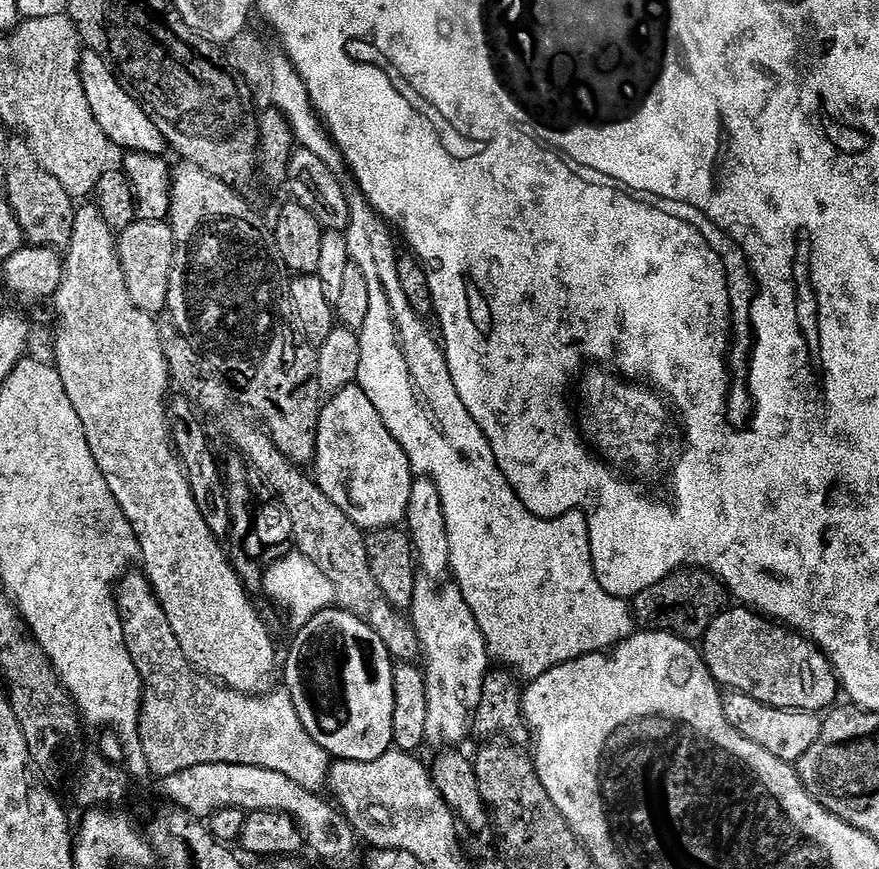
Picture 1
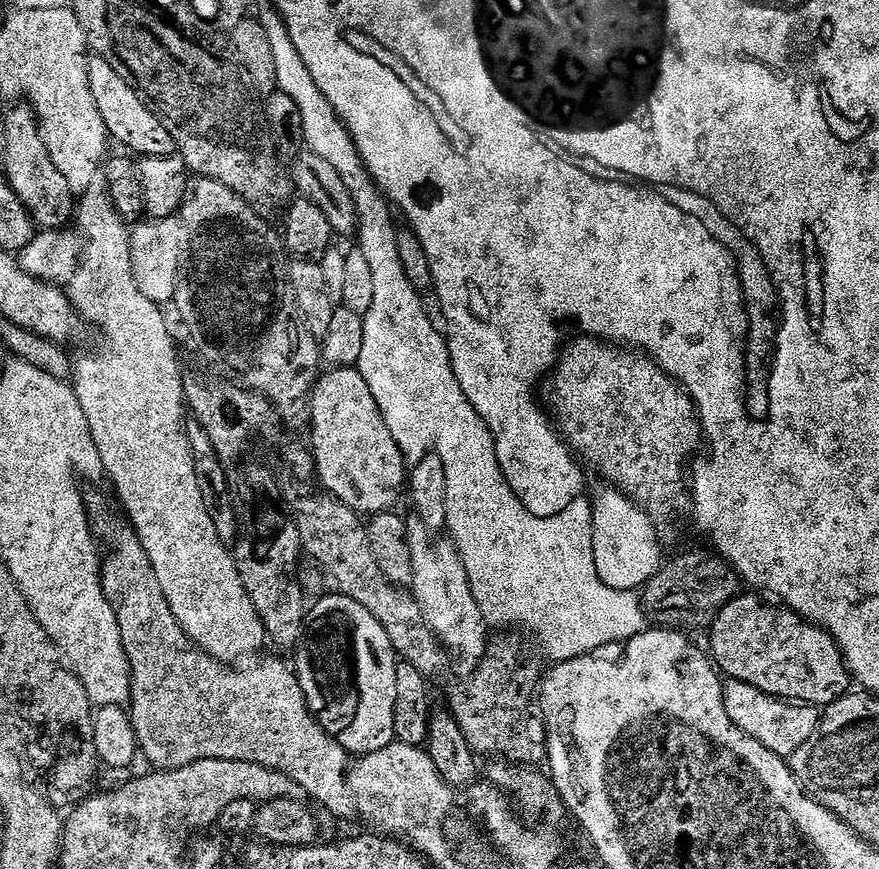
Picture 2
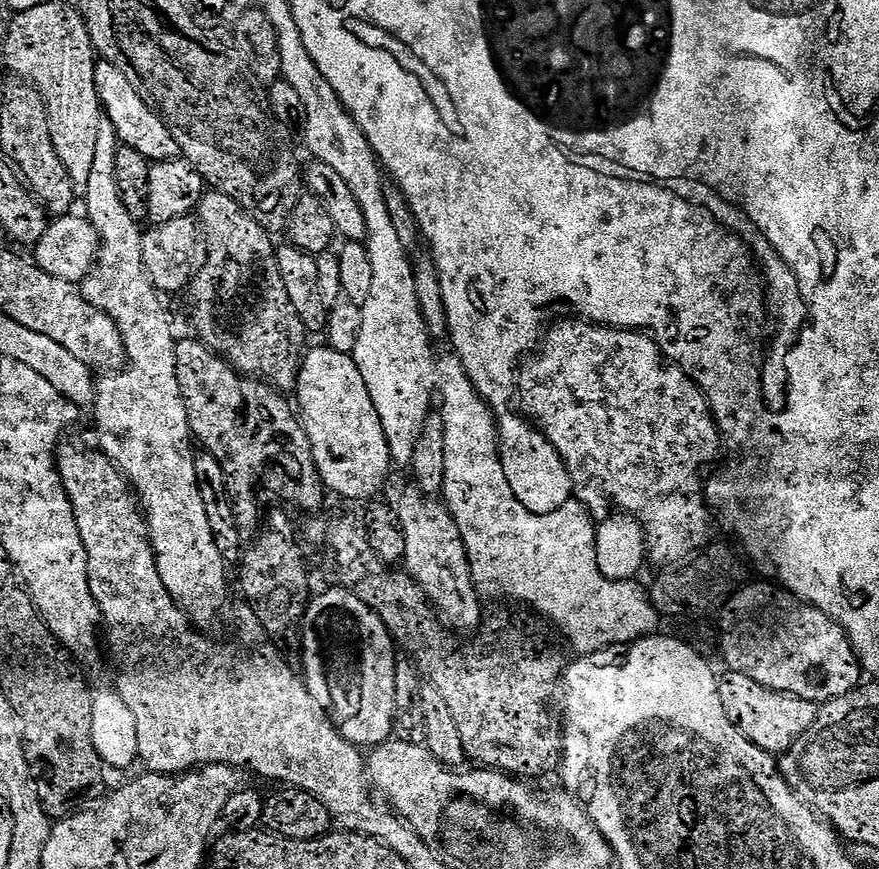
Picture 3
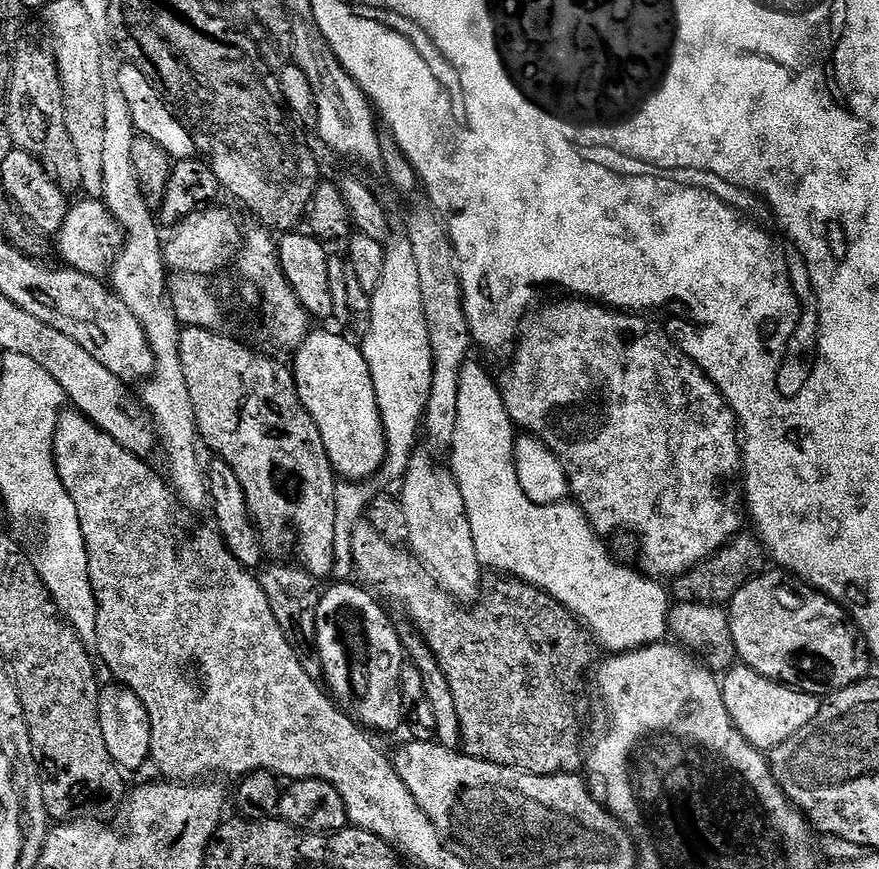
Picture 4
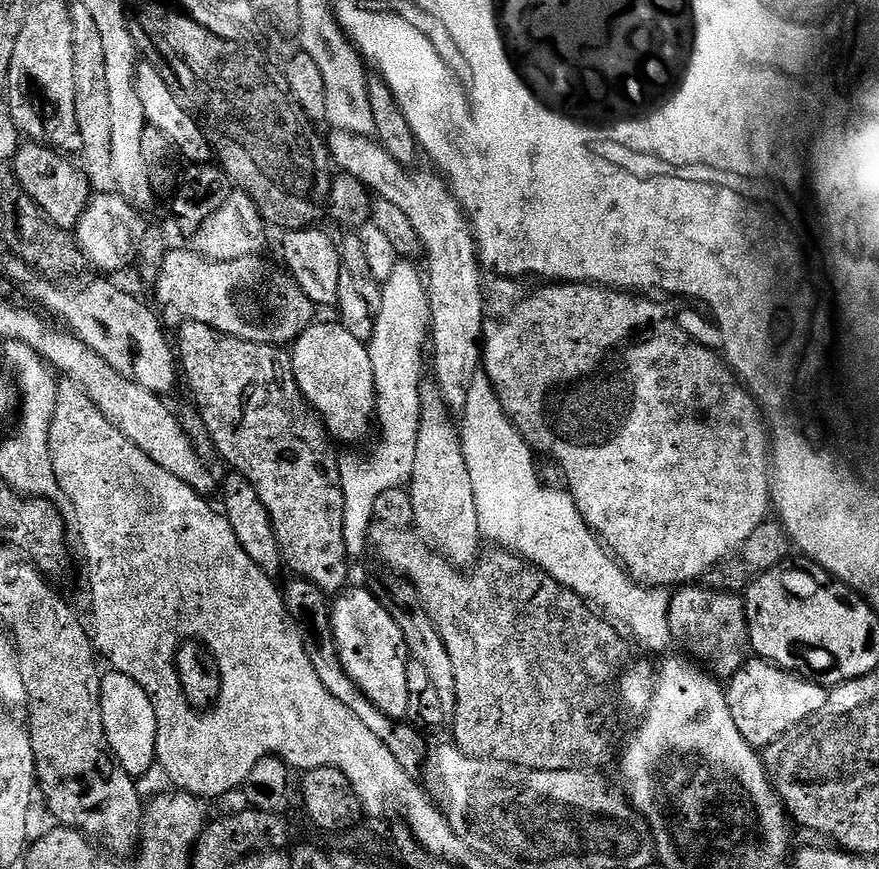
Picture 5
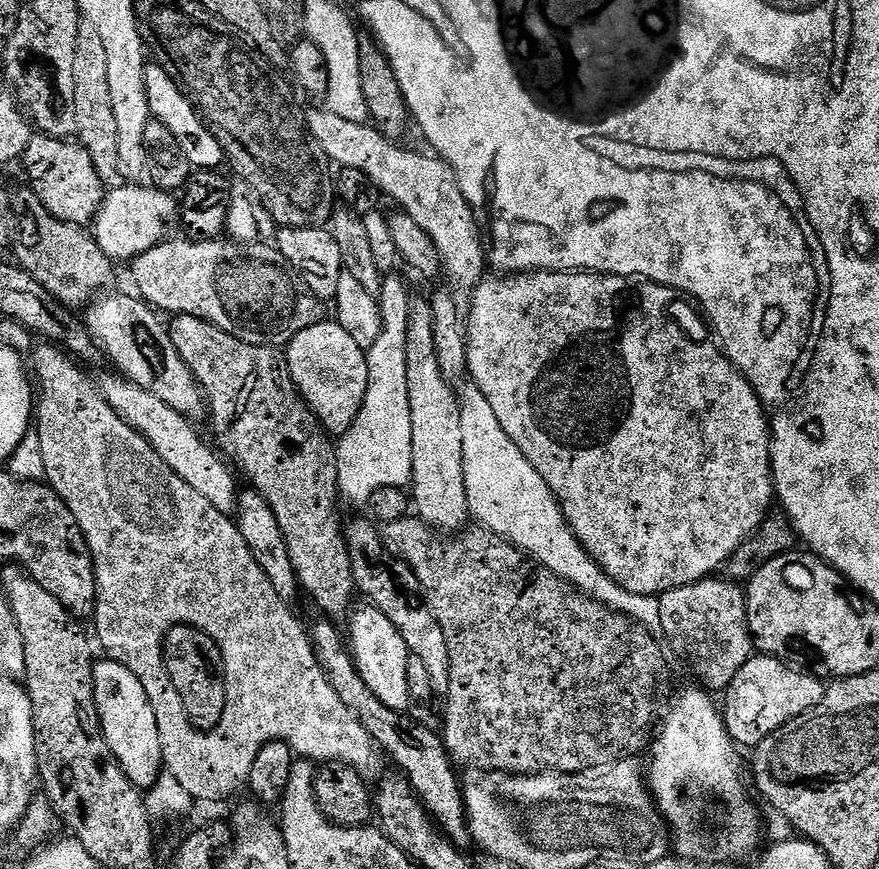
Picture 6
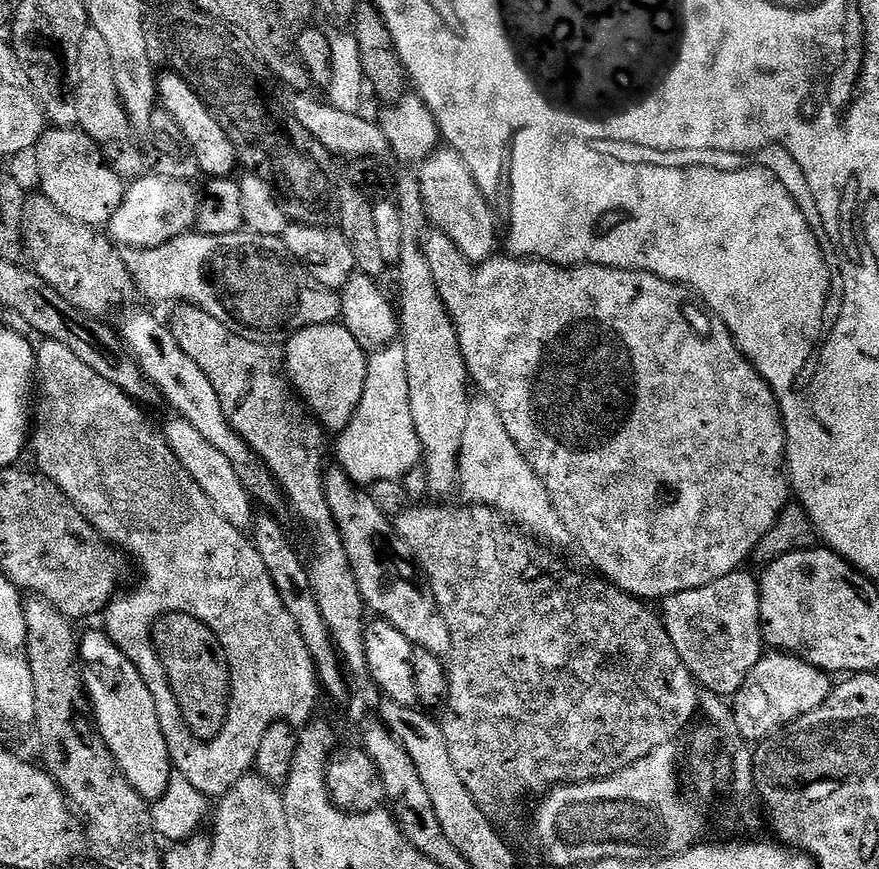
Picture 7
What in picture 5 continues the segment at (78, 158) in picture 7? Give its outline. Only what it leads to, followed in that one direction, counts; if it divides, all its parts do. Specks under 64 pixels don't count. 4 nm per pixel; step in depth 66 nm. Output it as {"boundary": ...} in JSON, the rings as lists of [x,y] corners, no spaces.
{"boundary":[[[24,142],[16,151],[10,167],[16,175],[21,191],[32,199],[45,220],[56,228],[75,229],[80,215],[86,210],[90,199],[90,185],[87,175],[68,160],[59,156],[60,152],[39,142]]]}

